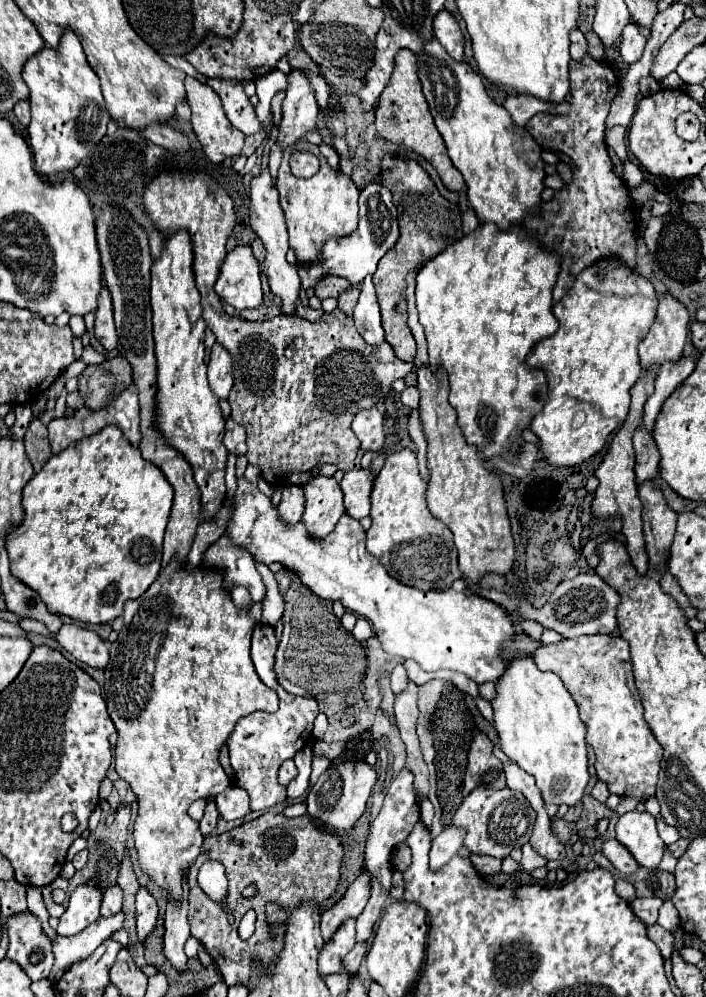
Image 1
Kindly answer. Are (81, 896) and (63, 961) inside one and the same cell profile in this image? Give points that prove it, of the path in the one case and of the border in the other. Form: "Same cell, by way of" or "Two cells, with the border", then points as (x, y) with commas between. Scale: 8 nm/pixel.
Two cells, with the border (58, 936), (73, 937), (80, 934), (90, 923), (93, 923), (101, 916)

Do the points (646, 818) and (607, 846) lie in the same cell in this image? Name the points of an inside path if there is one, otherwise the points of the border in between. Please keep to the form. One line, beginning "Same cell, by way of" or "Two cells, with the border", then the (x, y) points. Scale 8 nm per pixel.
Two cells, with the border (616, 838), (617, 842), (624, 845), (634, 856), (639, 867)

